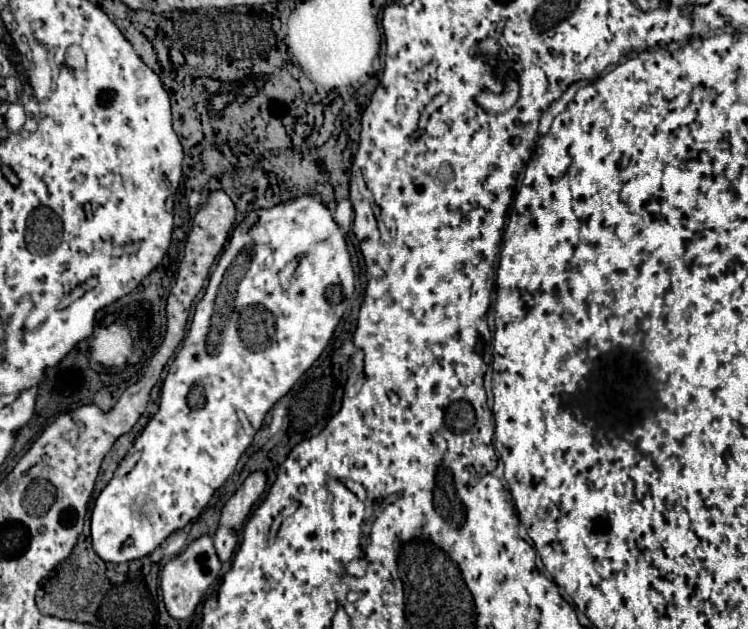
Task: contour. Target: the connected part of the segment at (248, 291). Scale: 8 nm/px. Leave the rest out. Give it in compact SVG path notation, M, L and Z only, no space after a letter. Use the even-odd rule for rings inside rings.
M297 196L297 198L291 198L287 202L281 202L281 204L275 204L273 208L259 208L259 210L251 210L239 224L237 228L233 230L223 254L219 256L217 260L217 266L209 278L209 284L205 288L205 296L203 300L195 306L195 316L193 316L193 322L191 322L191 328L187 332L187 338L183 340L183 346L181 350L175 354L173 358L173 364L169 366L169 372L163 380L163 386L161 386L161 400L159 400L159 410L157 414L149 420L149 424L145 426L143 434L135 440L133 448L129 450L129 454L123 458L123 462L117 466L111 482L101 490L101 494L97 496L95 500L95 506L93 506L93 514L91 514L91 540L93 540L93 550L97 552L99 558L103 558L105 562L129 562L129 560L137 560L137 558L143 558L147 554L151 554L171 532L187 526L191 520L195 520L203 508L207 506L207 502L211 500L213 492L223 486L227 482L227 478L235 472L235 466L241 458L241 454L247 450L247 446L251 444L255 432L261 428L263 424L263 418L265 414L273 408L273 404L277 400L281 400L291 388L293 384L303 376L305 370L309 370L313 366L313 362L321 356L321 352L325 350L327 342L331 340L333 332L335 332L335 326L339 324L343 312L347 310L349 306L349 300L355 292L355 272L353 272L353 266L351 266L351 256L349 256L349 250L347 250L347 242L345 242L345 234L343 230L337 226L337 222L333 220L333 214L331 210L319 202L317 198L313 196ZM243 248L251 248L253 252L253 258L249 262L249 270L245 274L245 278L239 282L237 286L237 294L235 294L235 300L233 300L233 310L225 316L217 314L217 292L219 292L219 284L225 276L225 270L231 266L231 262L235 260L235 256L239 254L239 250ZM239 326L247 326L247 346L255 346L255 350L247 348L245 342L241 340L241 332L239 332ZM199 384L199 388L203 390L203 398L201 398L201 404L197 406L191 406L189 402L189 396L191 396L191 390Z

